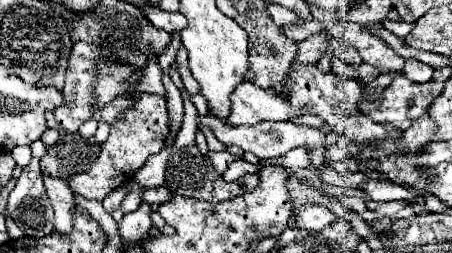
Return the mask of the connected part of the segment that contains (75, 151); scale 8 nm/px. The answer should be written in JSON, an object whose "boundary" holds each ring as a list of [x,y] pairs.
{"boundary":[[[74,133],[52,145],[48,153],[40,159],[40,167],[44,175],[70,179],[76,173],[88,171],[98,155],[100,147],[94,139],[84,139],[80,133]]]}

